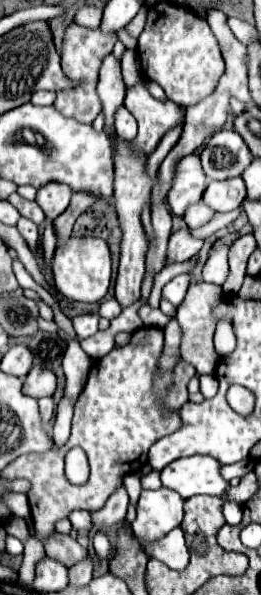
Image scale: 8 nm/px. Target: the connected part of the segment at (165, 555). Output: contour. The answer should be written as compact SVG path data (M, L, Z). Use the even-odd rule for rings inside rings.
M179 527L155 543L141 543L141 549L145 549L149 559L159 559L171 569L183 569L189 563L189 551Z

